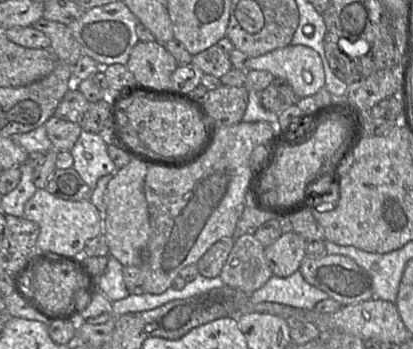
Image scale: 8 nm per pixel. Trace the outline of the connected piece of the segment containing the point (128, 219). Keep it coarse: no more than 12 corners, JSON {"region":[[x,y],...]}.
{"region":[[131,159],[104,192],[109,255],[139,267],[150,235],[146,164]]}

